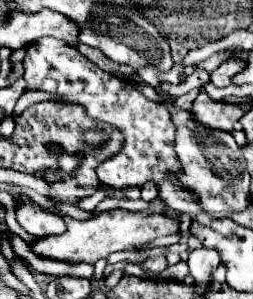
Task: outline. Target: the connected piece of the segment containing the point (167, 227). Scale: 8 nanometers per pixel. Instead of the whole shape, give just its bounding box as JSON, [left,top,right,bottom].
[29,199,179,265]

